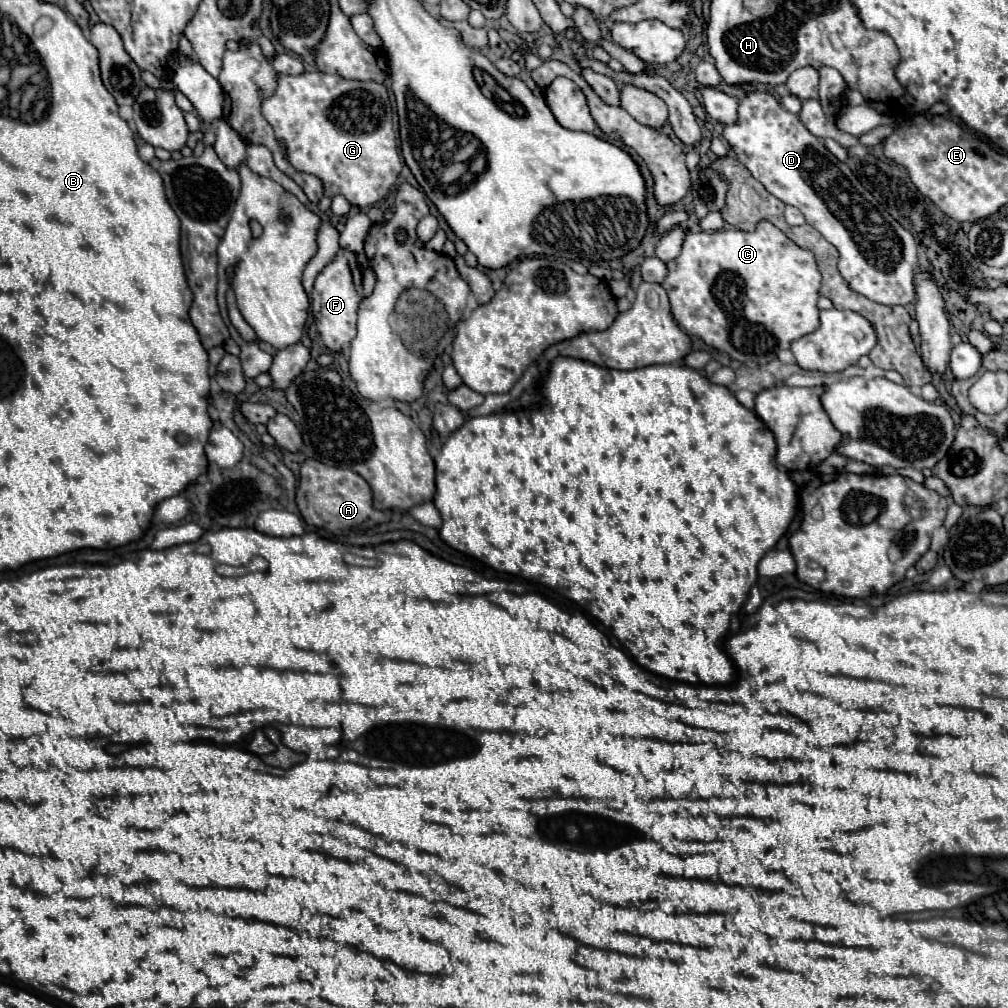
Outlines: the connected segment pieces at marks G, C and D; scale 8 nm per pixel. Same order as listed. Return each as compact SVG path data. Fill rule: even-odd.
M303 71L299 75L277 73L273 95L261 99L261 113L285 145L285 155L299 173L315 175L323 183L327 197L343 195L353 207L365 209L385 199L401 173L401 157L393 133L393 111L387 89L373 81L345 81L339 75Z
M761 221L753 233L737 229L721 231L687 231L679 257L667 263L667 277L663 289L671 301L675 321L691 335L703 339L717 351L727 353L731 359L765 365L775 359L777 351L789 349L789 343L815 331L819 327L819 285L821 275L811 251L797 247L775 225Z
M753 91L739 103L739 121L733 127L725 127L725 139L737 153L739 161L751 171L757 181L765 185L771 195L775 195L787 205L797 207L805 215L807 223L837 247L839 273L855 293L861 293L881 305L909 305L915 301L915 239L861 185L853 171L845 163L841 163L833 153L829 153L823 143L805 129L797 115L785 111L773 95Z

